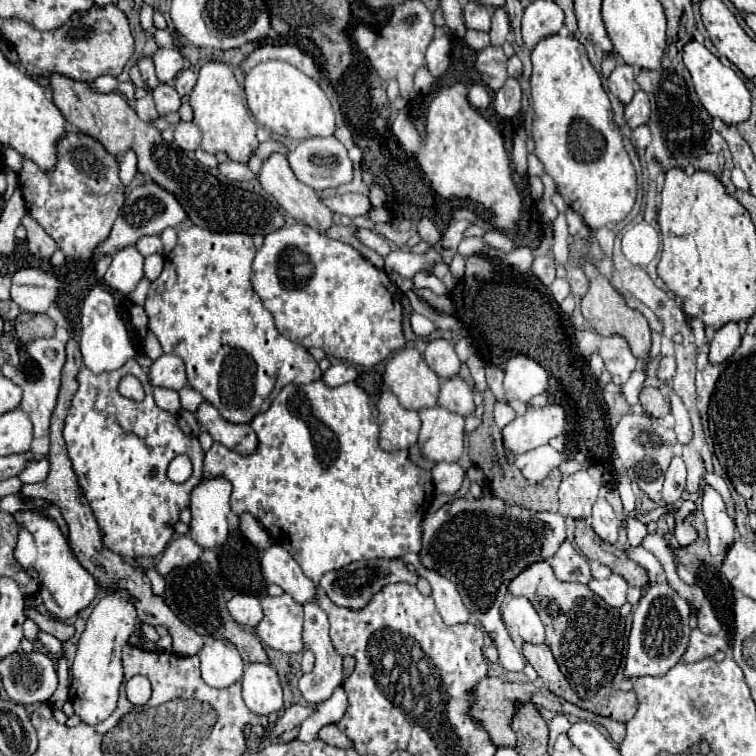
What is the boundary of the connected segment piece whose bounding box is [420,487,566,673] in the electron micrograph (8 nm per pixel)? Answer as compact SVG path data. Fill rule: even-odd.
M488 487L480 499L454 499L422 521L422 563L448 577L462 595L468 611L482 623L498 647L500 663L514 673L524 671L524 657L516 649L500 615L500 605L508 595L508 583L532 563L548 561L566 539L566 523L560 513L528 511L522 505L506 505Z

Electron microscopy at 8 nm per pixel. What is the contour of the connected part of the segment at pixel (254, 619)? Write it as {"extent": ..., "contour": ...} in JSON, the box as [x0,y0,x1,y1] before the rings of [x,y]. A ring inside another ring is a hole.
{"extent":[228,595,264,629],"contour":[[[254,595],[232,597],[228,601],[228,611],[234,617],[234,621],[246,629],[256,629],[256,623],[260,623],[260,619],[264,619],[260,599],[256,599]]]}

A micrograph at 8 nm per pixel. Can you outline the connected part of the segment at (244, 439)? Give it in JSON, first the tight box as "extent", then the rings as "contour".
{"extent":[196,401,258,455],"contour":[[[204,401],[196,411],[196,419],[202,425],[202,429],[212,435],[214,441],[226,445],[228,449],[244,455],[256,449],[258,441],[256,441],[254,429],[248,423],[226,421],[212,403]]]}

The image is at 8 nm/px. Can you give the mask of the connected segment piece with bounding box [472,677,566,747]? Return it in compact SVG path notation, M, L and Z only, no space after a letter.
M500 677L482 679L476 687L476 705L472 709L472 717L482 721L482 725L486 727L486 731L490 733L492 741L498 747L516 743L514 731L512 731L512 711L516 711L516 699L528 699L528 703L536 703L538 709L548 709L548 711L554 711L554 713L556 713L556 701L566 703L564 699L556 697L548 689L538 689L532 683L510 683L510 681L504 681Z

